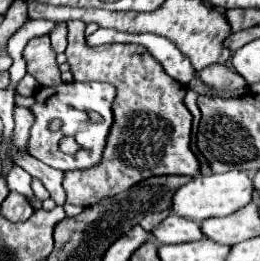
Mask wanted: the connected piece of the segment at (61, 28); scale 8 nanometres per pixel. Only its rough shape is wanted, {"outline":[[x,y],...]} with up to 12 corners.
{"outline":[[66,23],[52,29],[52,45],[56,53],[66,49]]}

